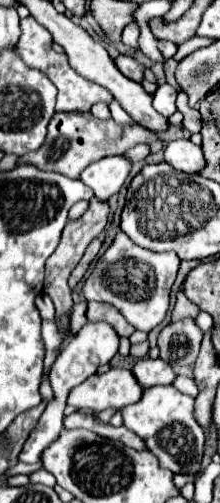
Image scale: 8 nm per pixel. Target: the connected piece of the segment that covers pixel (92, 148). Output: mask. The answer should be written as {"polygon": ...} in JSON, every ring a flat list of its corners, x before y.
{"polygon":[[55,113,51,123,49,123,49,133,45,143,41,145,39,151,35,153,27,153,23,157,23,163,39,167,41,171,55,171,61,175,67,175,71,179,79,179,81,171,103,159,109,155,123,155,127,149,145,143,149,145,151,153,157,153,161,149,161,139,157,137,157,133,139,127,139,125,117,125,113,119,101,121,95,119,91,113,81,115,81,113]]}

